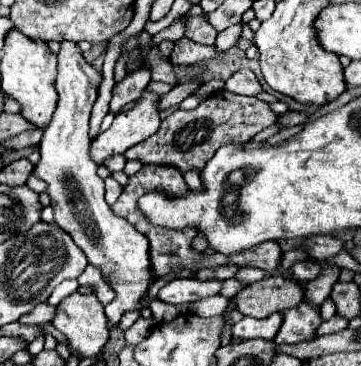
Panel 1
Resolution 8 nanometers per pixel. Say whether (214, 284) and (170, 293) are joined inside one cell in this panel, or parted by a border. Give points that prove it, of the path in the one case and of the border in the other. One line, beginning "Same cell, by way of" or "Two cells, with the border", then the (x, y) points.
Same cell, by way of (191, 286)

